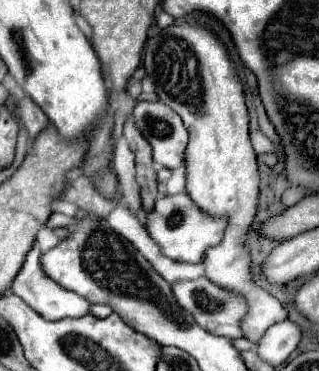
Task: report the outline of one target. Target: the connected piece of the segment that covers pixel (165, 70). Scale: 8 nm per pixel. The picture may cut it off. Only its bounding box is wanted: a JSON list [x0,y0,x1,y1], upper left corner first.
[144,22,286,342]

